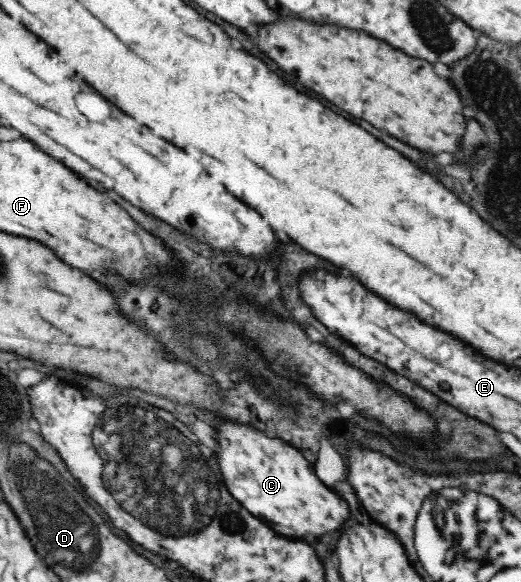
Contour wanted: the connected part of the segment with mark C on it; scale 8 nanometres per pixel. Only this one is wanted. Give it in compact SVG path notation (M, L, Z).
M222 422L216 434L220 446L216 460L224 476L224 486L254 518L288 538L303 538L306 534L320 537L340 531L348 516L346 502L314 476L312 464L296 448L236 422Z

